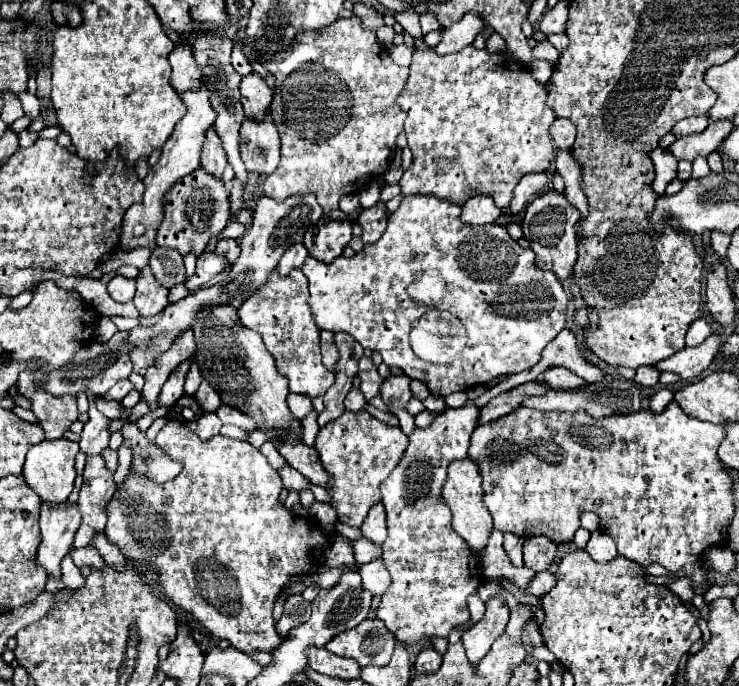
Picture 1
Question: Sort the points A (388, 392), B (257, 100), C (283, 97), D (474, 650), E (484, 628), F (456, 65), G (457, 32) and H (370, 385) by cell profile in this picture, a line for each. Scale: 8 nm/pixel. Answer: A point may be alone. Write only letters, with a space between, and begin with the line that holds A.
A
B
C
D E
F
G
H

